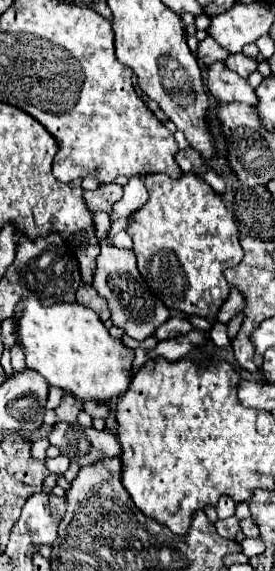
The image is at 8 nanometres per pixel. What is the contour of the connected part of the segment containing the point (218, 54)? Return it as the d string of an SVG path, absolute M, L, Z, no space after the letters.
M205 37L199 47L197 47L197 59L203 61L205 65L213 65L215 61L225 61L229 53L225 53L225 49L221 49L217 45L217 41L213 41L213 37Z

